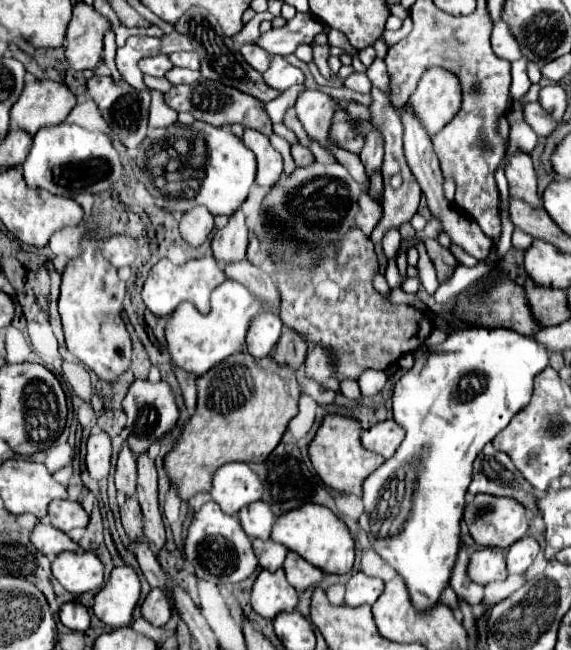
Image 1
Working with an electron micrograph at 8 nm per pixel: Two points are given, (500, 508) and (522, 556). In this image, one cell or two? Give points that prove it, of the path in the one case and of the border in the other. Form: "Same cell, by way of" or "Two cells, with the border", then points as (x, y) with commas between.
Two cells, with the border (505, 551), (509, 547), (511, 547), (511, 545), (514, 545), (515, 541), (519, 541), (519, 539), (522, 539), (524, 536), (528, 535)

